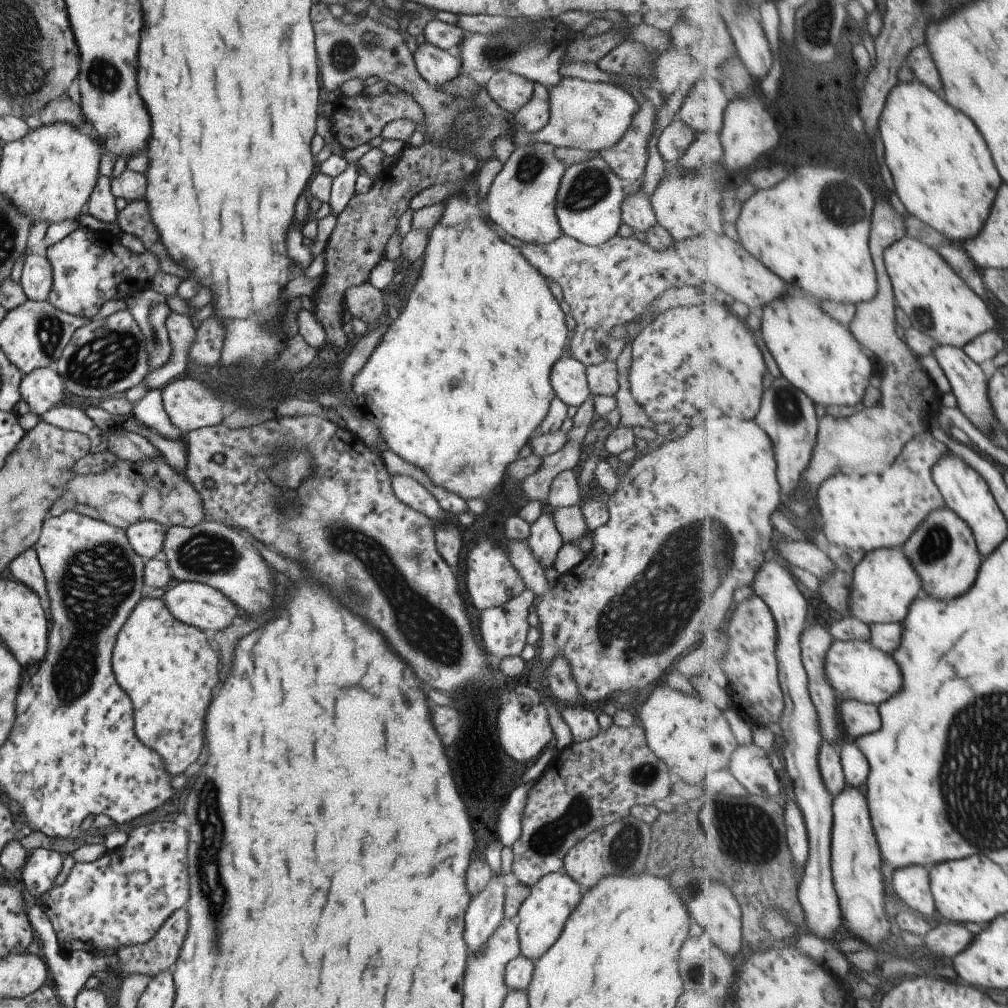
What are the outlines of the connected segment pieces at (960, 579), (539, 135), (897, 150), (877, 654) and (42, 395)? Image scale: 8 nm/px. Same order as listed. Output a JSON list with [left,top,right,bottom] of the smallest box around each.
[[903,506,983,602],[513,78,638,154],[879,78,1003,245],[827,641,905,705],[18,366,64,416]]

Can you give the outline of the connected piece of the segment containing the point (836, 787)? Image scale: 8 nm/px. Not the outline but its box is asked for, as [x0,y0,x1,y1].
[819,742,847,797]

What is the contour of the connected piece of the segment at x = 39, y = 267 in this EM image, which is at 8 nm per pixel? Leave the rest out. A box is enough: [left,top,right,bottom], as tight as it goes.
[21,255,52,301]

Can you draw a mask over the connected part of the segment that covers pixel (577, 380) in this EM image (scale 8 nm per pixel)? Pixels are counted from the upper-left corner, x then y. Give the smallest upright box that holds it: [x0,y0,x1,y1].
[550,356,591,407]

